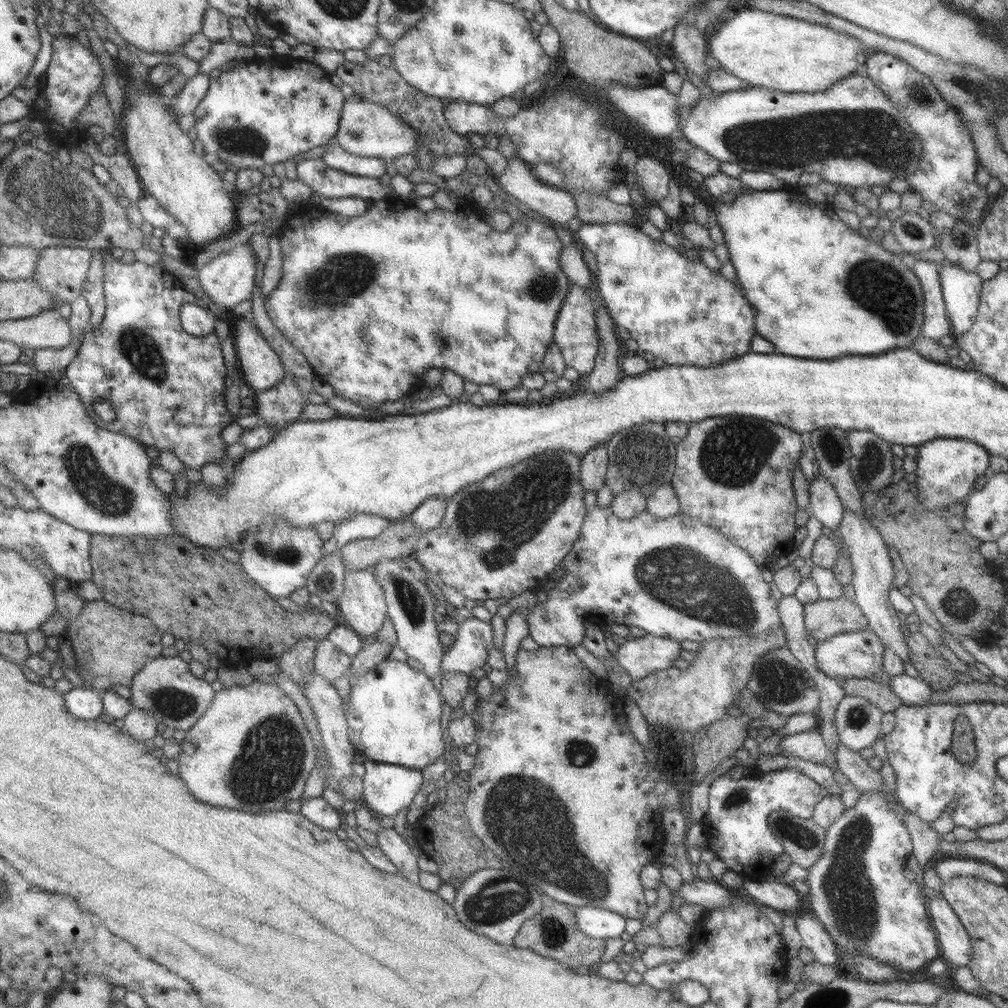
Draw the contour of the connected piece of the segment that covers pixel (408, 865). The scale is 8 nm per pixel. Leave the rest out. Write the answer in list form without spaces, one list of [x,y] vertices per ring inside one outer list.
[[[379,828],[379,833],[375,833],[377,847],[383,855],[395,867],[397,874],[403,879],[417,884],[417,876],[420,871],[417,866],[417,853],[409,848],[405,840],[399,837],[392,829]]]

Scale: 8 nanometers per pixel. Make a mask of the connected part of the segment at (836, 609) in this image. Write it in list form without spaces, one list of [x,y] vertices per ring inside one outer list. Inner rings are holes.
[[[817,599],[802,605],[806,635],[824,641],[839,633],[868,628],[865,616],[851,599]]]

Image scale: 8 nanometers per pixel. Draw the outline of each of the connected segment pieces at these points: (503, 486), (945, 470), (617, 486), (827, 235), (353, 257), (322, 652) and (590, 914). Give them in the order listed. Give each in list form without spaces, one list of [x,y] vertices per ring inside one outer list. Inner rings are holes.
[[[546,451],[543,454],[526,458],[514,464],[511,468],[507,468],[507,470],[497,471],[497,473],[489,475],[483,481],[467,486],[461,489],[459,493],[452,494],[446,500],[446,509],[440,523],[418,536],[411,556],[417,560],[428,574],[439,577],[443,585],[452,586],[464,598],[475,600],[478,603],[487,598],[509,599],[521,594],[524,590],[536,591],[547,586],[550,583],[553,569],[561,562],[562,558],[571,550],[572,544],[579,538],[580,528],[587,511],[584,507],[585,491],[583,491],[583,487],[579,483],[580,458],[581,456],[574,456],[570,452]]]
[[[937,438],[916,446],[916,449],[915,487],[919,491],[920,503],[925,510],[938,512],[956,502],[964,502],[966,495],[973,490],[975,479],[989,468],[990,454],[970,440]]]
[[[645,422],[626,428],[606,442],[606,451],[608,461],[604,484],[613,496],[635,488],[646,498],[659,487],[670,484],[676,463],[676,445],[668,441],[663,425]]]
[[[747,188],[732,202],[717,202],[708,207],[722,230],[729,262],[737,276],[735,283],[753,310],[755,332],[767,338],[779,354],[795,358],[829,360],[847,354],[873,356],[911,348],[924,321],[924,300],[909,263],[885,251],[880,243],[849,229],[835,213],[827,214],[823,203],[817,205],[810,208],[806,202],[796,202],[786,189]]]
[[[395,195],[372,200],[363,214],[354,217],[324,211],[322,216],[316,219],[308,218],[304,212],[287,215],[283,217],[282,225],[277,229],[282,260],[281,278],[277,286],[265,296],[264,307],[273,326],[291,346],[303,354],[316,378],[320,382],[329,383],[335,397],[350,400],[363,409],[375,411],[379,410],[380,404],[405,399],[412,390],[411,386],[421,382],[423,374],[429,368],[449,370],[477,386],[491,385],[501,392],[519,386],[525,374],[538,372],[545,350],[553,344],[554,318],[569,284],[558,263],[558,254],[563,246],[553,228],[527,217],[525,221],[513,220],[507,231],[499,232],[485,223],[477,209],[449,212],[436,208],[422,212]]]
[[[325,638],[318,641],[314,650],[314,672],[322,676],[329,684],[341,676],[347,677],[352,657],[335,648],[333,643]]]
[[[584,906],[573,911],[577,928],[589,938],[617,938],[624,931],[625,918],[611,910]]]

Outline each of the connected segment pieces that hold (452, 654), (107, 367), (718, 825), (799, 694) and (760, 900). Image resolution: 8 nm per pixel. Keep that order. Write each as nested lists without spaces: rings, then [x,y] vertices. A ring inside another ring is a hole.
[[[471,617],[457,624],[457,636],[451,645],[447,647],[447,651],[443,653],[440,660],[440,674],[446,672],[460,672],[469,675],[475,668],[481,668],[486,663],[489,649],[493,647],[493,631],[485,622]]]
[[[105,252],[103,259],[103,272],[105,303],[104,315],[97,328],[84,333],[83,342],[81,342],[81,346],[77,348],[75,358],[69,362],[69,365],[63,371],[64,378],[69,379],[69,388],[78,394],[77,396],[83,404],[87,416],[89,416],[91,421],[99,428],[129,436],[137,442],[140,442],[144,447],[153,446],[159,451],[169,450],[169,452],[172,452],[177,456],[183,465],[189,466],[195,471],[201,470],[200,466],[208,462],[221,464],[224,458],[226,445],[220,439],[220,432],[225,428],[225,426],[231,424],[233,419],[228,413],[227,408],[225,408],[224,379],[227,375],[227,371],[225,370],[221,354],[220,340],[217,339],[215,332],[211,332],[206,336],[191,336],[191,334],[187,334],[187,332],[181,328],[179,320],[180,306],[189,303],[205,307],[205,300],[195,296],[195,294],[192,294],[191,292],[188,292],[183,285],[179,285],[174,276],[169,274],[162,265],[147,265],[136,260],[130,263],[123,263],[119,261],[119,259],[111,257],[109,252]],[[97,399],[107,399],[107,401],[109,401],[113,411],[115,412],[115,420],[112,422],[103,422],[103,420],[93,412],[93,403]]]
[[[778,769],[762,773],[761,776],[753,779],[741,778],[735,781],[730,778],[724,779],[722,776],[716,777],[709,785],[708,809],[705,814],[705,824],[713,832],[711,843],[714,854],[723,859],[727,871],[733,871],[737,876],[742,876],[743,872],[765,870],[767,864],[771,864],[771,860],[784,853],[781,842],[768,828],[767,817],[769,817],[769,814],[773,813],[774,810],[784,810],[793,817],[811,819],[814,806],[827,794],[825,788],[795,769]]]
[[[777,647],[756,655],[750,671],[746,688],[767,709],[786,717],[792,714],[817,712],[820,696],[814,682],[803,665],[790,653],[786,647]]]
[[[772,879],[766,882],[743,882],[743,890],[747,892],[748,899],[757,904],[774,909],[777,912],[789,914],[801,911],[800,899],[792,887],[779,884]]]

